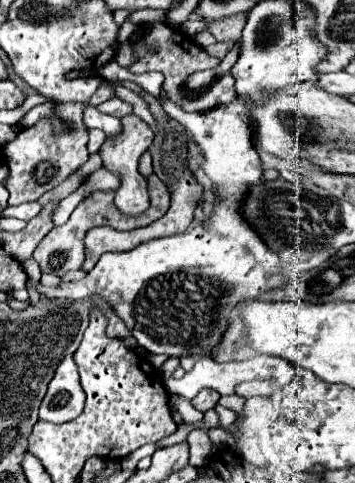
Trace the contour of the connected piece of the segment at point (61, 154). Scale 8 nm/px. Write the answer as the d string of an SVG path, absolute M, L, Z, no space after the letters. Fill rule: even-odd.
M102 84L96 94L86 104L56 104L54 106L54 118L62 120L66 124L64 132L54 132L52 120L40 120L38 124L30 128L22 128L18 136L2 146L2 150L12 150L12 156L4 156L4 164L8 166L8 178L2 182L2 186L10 192L8 206L18 206L22 202L34 202L44 192L48 192L48 182L60 182L66 180L76 168L80 168L88 160L88 126L84 124L84 108L86 106L98 106L100 102L114 96L110 90L110 84Z

